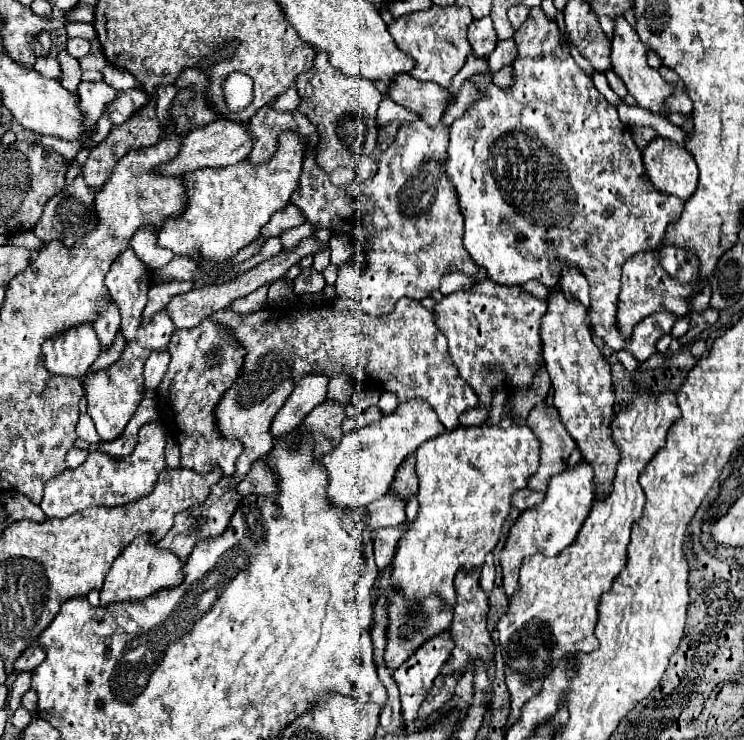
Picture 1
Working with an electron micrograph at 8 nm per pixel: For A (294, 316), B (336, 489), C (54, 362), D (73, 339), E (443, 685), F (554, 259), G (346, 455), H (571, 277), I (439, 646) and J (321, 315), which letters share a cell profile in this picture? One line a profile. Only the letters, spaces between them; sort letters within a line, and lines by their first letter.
A J
B G
C D
E
F
H
I

